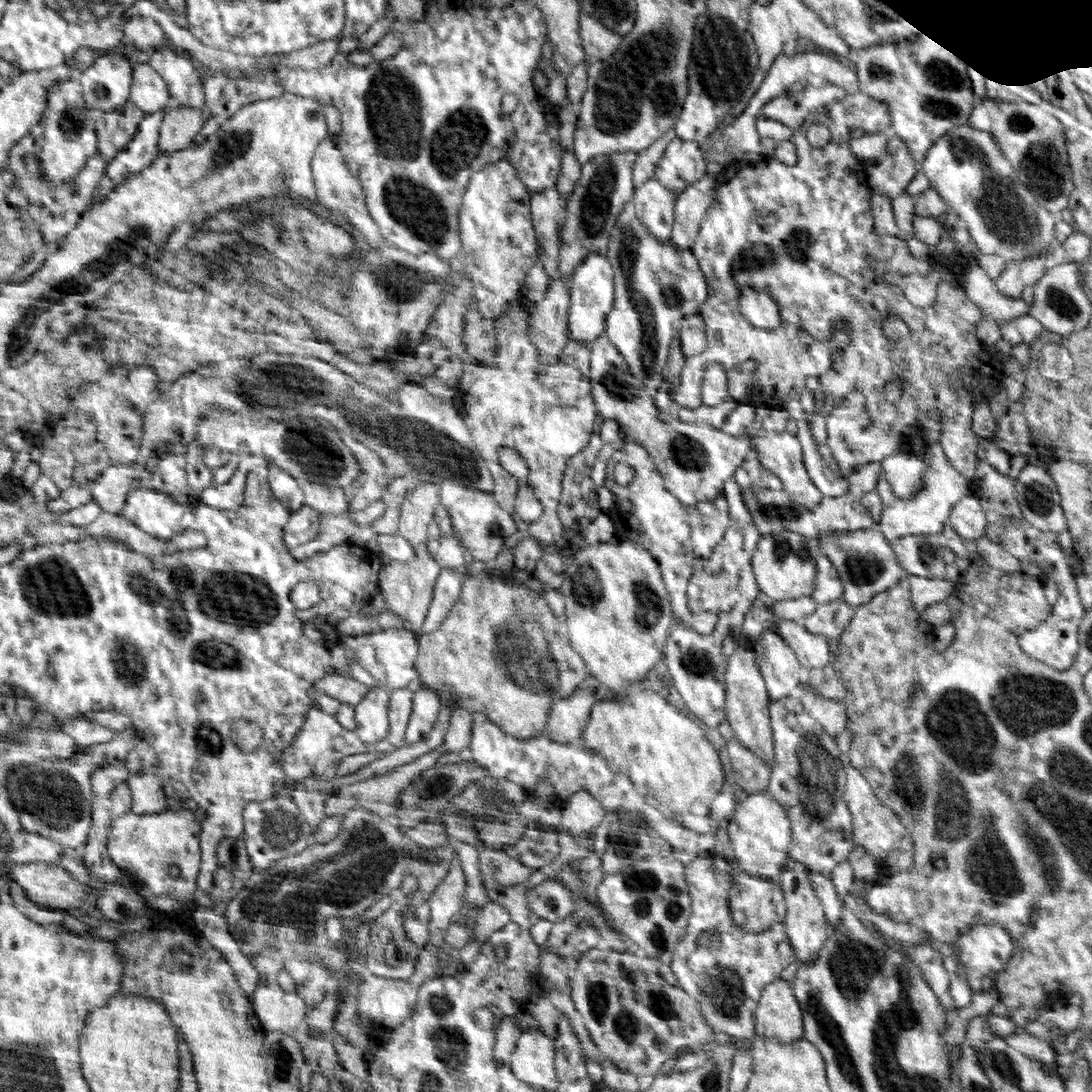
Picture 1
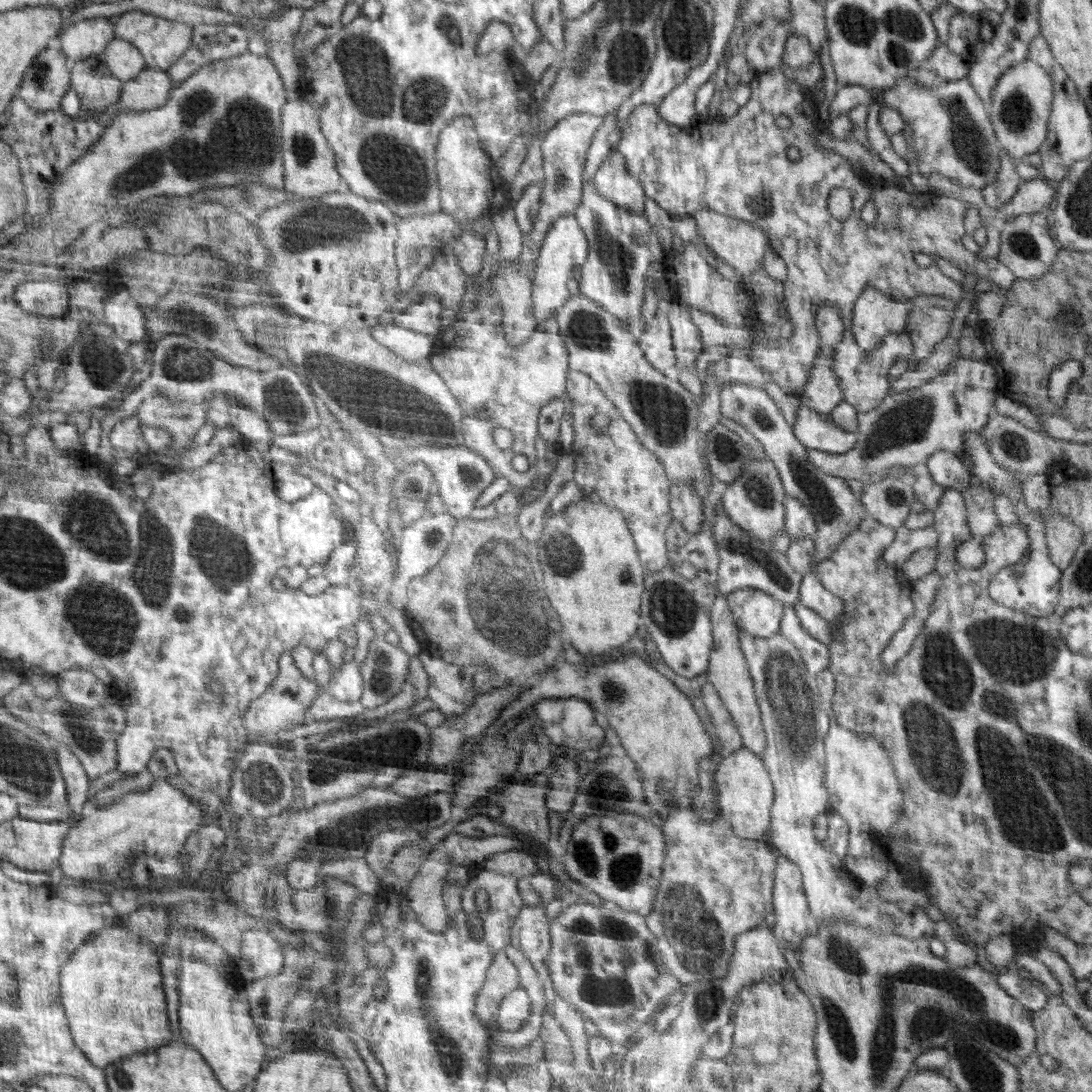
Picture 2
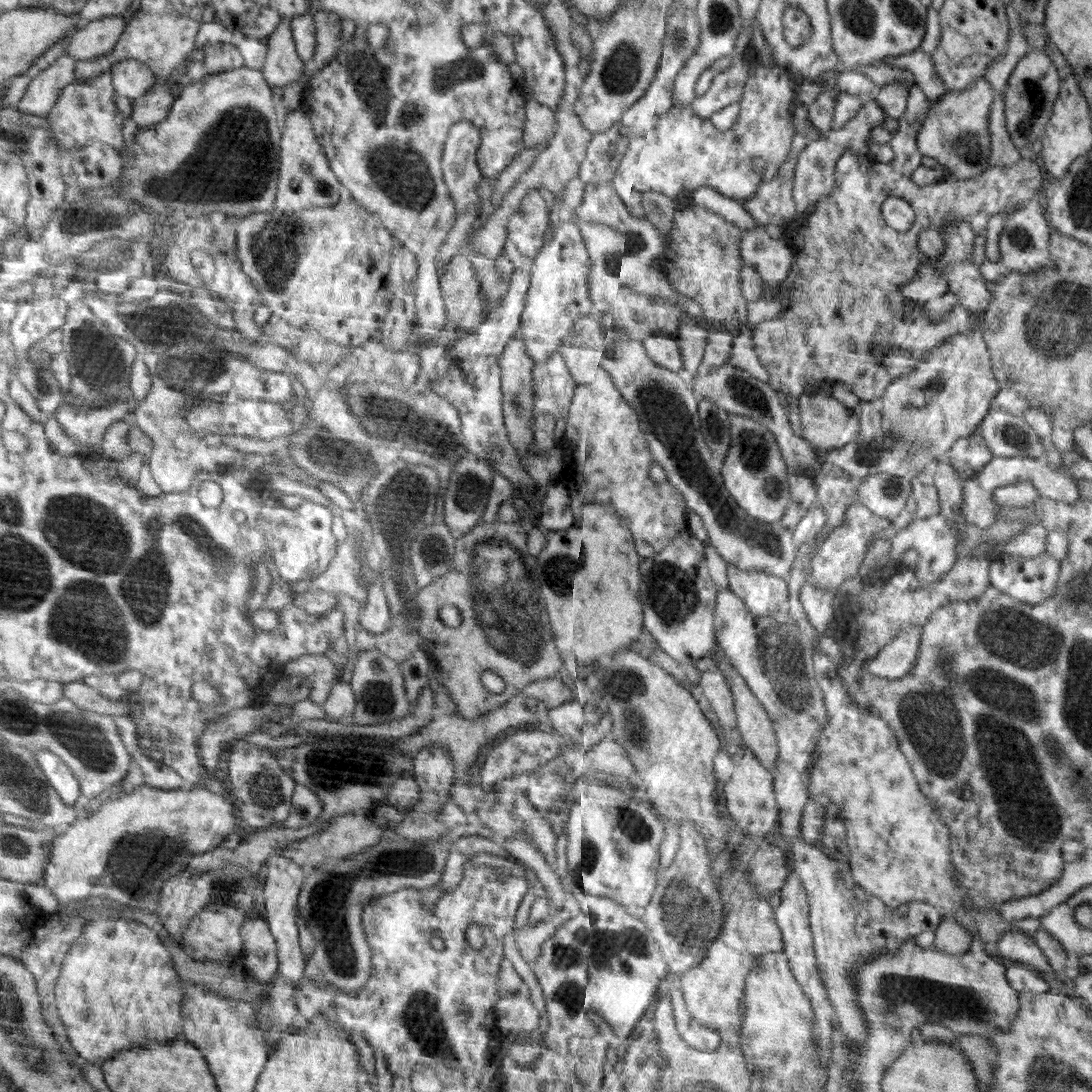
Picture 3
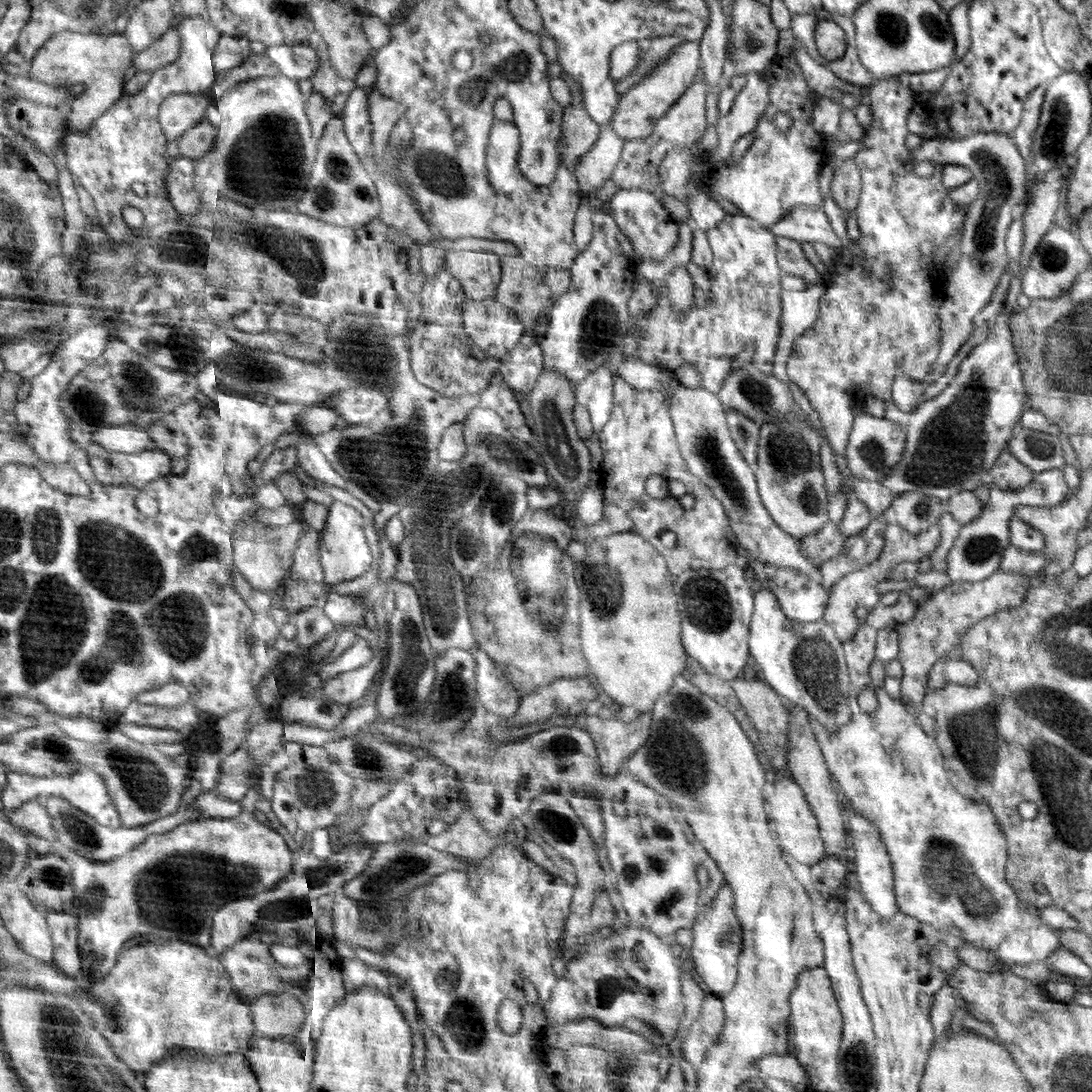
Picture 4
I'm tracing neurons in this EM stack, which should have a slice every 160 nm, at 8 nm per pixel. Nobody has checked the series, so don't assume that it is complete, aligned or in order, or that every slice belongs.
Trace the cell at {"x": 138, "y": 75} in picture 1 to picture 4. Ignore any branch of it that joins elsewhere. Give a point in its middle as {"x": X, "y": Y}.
{"x": 181, "y": 112}

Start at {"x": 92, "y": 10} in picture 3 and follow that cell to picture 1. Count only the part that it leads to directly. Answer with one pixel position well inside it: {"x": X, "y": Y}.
{"x": 144, "y": 33}

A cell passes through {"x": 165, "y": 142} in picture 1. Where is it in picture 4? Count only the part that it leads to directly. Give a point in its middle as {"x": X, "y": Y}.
{"x": 198, "y": 141}

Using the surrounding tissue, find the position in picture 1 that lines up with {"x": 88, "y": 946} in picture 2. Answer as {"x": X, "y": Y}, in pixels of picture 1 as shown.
{"x": 106, "y": 986}

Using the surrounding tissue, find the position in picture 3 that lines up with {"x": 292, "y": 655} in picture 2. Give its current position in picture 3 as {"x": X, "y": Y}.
{"x": 291, "y": 666}

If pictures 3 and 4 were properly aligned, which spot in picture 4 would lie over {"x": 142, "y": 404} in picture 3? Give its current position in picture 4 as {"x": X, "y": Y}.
{"x": 182, "y": 434}

